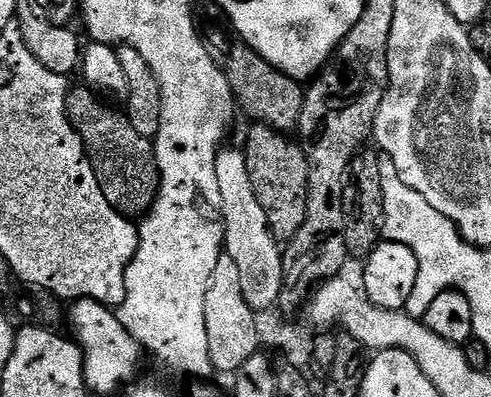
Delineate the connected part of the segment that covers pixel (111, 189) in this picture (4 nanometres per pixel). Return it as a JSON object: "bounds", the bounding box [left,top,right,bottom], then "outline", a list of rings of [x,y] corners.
{"bounds":[65,84,161,220],"outline":[[[79,84],[66,93],[65,111],[83,140],[85,154],[95,172],[95,180],[99,180],[103,196],[107,196],[111,208],[133,220],[151,209],[161,190],[157,148],[154,139],[135,132],[128,113],[121,111],[120,114],[100,101],[105,103],[89,86]]]}

